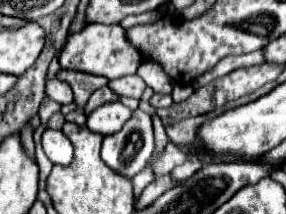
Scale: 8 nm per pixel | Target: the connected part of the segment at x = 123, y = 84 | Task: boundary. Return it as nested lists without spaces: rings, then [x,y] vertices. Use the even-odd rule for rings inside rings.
[[[135,73],[135,75],[127,75],[127,77],[119,77],[109,81],[109,87],[119,93],[121,97],[135,97],[139,99],[141,93],[145,91],[145,81]]]

